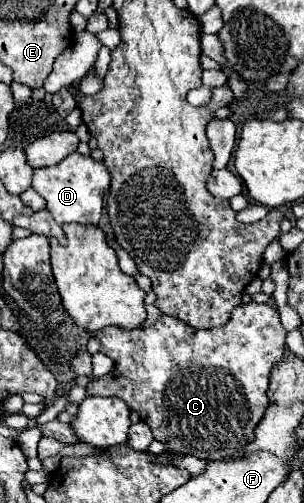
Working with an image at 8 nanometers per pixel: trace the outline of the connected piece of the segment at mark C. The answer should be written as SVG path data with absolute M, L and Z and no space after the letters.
M242 303L238 305L234 311L232 311L232 317L228 319L226 325L222 327L216 327L216 329L194 329L194 327L188 327L186 323L182 323L180 319L176 317L170 317L170 315L164 315L160 313L154 305L146 305L148 309L148 317L136 327L136 329L122 329L122 327L104 327L102 331L96 333L96 339L100 343L100 353L108 355L110 359L114 359L114 369L100 377L98 381L94 383L88 383L88 395L116 395L120 399L124 399L128 403L128 407L132 411L136 411L140 415L140 419L152 429L154 433L154 439L158 441L164 441L168 445L168 451L174 451L178 455L196 455L200 459L208 459L208 461L220 461L224 457L230 457L230 455L236 455L240 449L244 449L248 443L252 443L254 439L254 429L258 425L258 421L262 419L266 407L268 407L268 397L266 397L266 391L268 391L268 385L270 385L270 373L272 369L276 367L276 363L280 363L282 359L282 351L284 351L284 339L286 339L286 331L280 323L280 315L276 311L276 307L272 305L256 305L256 303Z

